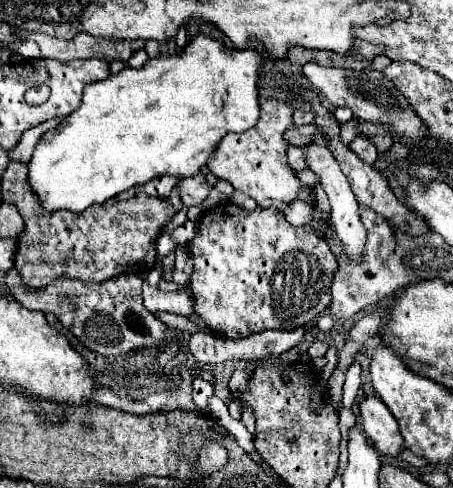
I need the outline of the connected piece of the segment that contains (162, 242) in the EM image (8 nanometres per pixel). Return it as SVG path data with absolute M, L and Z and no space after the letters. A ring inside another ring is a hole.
M162 232L160 238L158 238L158 242L156 242L156 252L158 252L158 256L164 258L166 254L176 252L176 250L178 250L178 244L174 242L172 234L170 234L170 232Z

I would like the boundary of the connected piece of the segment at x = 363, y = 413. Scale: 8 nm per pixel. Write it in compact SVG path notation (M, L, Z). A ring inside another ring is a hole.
M369 395L360 404L360 418L366 436L374 442L376 450L388 456L398 456L404 448L398 423L379 397Z

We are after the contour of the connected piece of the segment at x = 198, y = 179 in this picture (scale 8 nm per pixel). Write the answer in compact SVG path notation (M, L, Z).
M204 174L190 176L190 178L180 178L176 188L180 192L180 198L182 198L184 206L200 204L208 196L208 192L210 192L210 186L208 186Z

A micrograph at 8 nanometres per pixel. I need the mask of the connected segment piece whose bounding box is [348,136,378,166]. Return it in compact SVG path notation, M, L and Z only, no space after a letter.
M356 136L356 138L348 144L348 148L350 148L354 154L358 154L358 158L360 158L360 160L368 162L370 166L374 166L374 162L378 160L378 152L376 152L374 144L372 144L368 138Z

